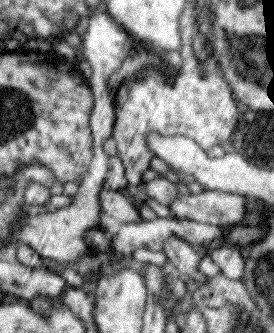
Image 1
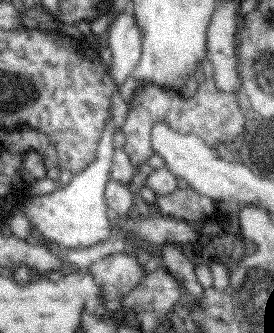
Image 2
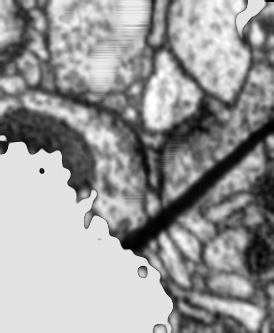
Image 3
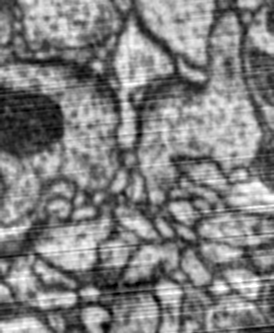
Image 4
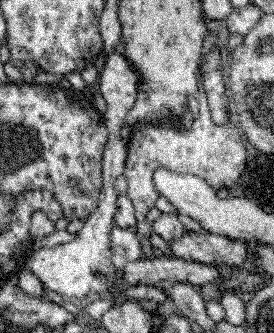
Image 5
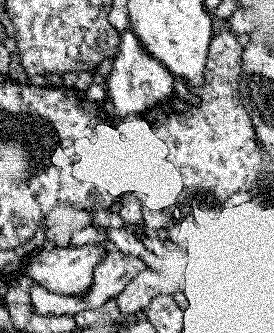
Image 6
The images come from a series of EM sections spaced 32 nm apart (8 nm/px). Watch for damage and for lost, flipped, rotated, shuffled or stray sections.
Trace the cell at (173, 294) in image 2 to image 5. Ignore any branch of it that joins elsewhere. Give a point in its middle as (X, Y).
(176, 332)

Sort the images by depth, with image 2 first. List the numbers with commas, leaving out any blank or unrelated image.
2, 5, 1, 4, 6, 3

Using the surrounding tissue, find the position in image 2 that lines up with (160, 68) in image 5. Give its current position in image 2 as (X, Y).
(169, 26)

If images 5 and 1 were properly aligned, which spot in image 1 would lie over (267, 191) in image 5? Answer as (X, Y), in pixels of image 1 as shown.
(257, 146)

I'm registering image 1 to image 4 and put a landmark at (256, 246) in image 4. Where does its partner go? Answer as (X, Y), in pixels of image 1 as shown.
(237, 223)

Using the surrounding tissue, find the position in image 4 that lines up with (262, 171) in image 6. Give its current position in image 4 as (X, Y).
(265, 148)

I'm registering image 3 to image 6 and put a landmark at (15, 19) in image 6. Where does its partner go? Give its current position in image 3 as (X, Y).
(53, 33)

